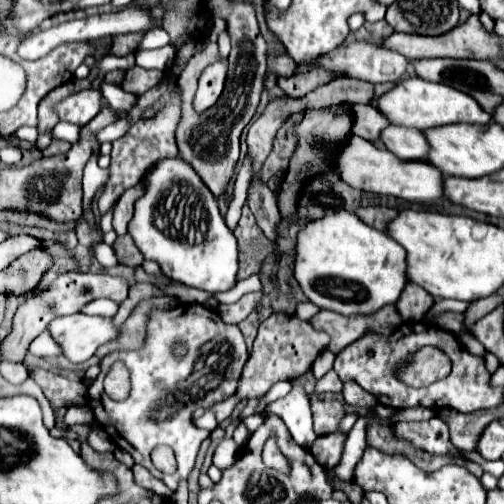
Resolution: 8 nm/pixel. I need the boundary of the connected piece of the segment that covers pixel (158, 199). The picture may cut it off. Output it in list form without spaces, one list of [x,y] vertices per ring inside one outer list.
[[[180,157],[160,161],[148,175],[148,189],[142,199],[136,201],[136,211],[132,221],[128,223],[128,233],[134,237],[136,247],[142,251],[146,259],[154,259],[160,263],[162,271],[188,287],[196,287],[208,293],[228,291],[238,283],[238,245],[232,229],[226,225],[224,217],[218,211],[216,197],[202,183],[202,179],[192,171],[188,163]]]

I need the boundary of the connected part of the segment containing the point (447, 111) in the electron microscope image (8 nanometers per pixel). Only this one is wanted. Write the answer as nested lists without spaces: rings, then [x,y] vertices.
[[[420,77],[404,79],[400,81],[392,91],[384,93],[378,101],[378,109],[388,115],[392,125],[402,127],[414,127],[420,131],[442,127],[442,125],[454,125],[454,123],[470,123],[470,125],[488,125],[492,117],[486,111],[480,111],[480,105],[462,91],[456,91],[454,87],[424,81]]]

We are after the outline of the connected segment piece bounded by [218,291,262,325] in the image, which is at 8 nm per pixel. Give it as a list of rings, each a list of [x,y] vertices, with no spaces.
[[[260,291],[246,293],[246,295],[242,295],[242,297],[240,297],[236,303],[232,303],[232,305],[226,305],[226,307],[218,305],[218,313],[220,313],[220,317],[222,317],[226,323],[236,325],[236,323],[244,321],[244,319],[260,305],[260,301],[262,301],[262,293],[260,293]]]

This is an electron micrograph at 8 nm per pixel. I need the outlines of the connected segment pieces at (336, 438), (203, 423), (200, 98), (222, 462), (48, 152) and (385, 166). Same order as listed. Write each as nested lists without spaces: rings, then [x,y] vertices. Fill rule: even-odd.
[[[336,433],[324,435],[314,441],[310,451],[316,457],[316,461],[322,463],[324,467],[336,467],[342,457],[342,443],[344,443],[342,435],[336,435]]]
[[[205,410],[201,417],[194,419],[193,421],[197,427],[206,429],[210,432],[219,425],[216,421],[215,415],[209,410]],[[208,415],[210,415],[210,417],[208,417]]]
[[[212,63],[202,71],[202,75],[198,79],[198,91],[194,97],[194,109],[198,113],[204,113],[218,101],[222,89],[224,89],[224,81],[226,81],[224,63]]]
[[[222,439],[222,443],[216,447],[216,453],[214,453],[214,465],[224,471],[236,463],[238,455],[240,455],[240,447],[236,445],[236,441]]]
[[[52,141],[42,153],[44,153],[44,157],[52,157],[52,155],[58,155],[58,153],[66,153],[70,147],[72,145],[68,141]]]
[[[352,135],[338,157],[338,171],[342,179],[362,191],[378,193],[378,195],[392,195],[406,201],[426,203],[426,201],[440,201],[444,199],[444,173],[436,169],[436,165],[428,161],[404,161],[392,151],[384,147],[376,147],[374,143]]]

